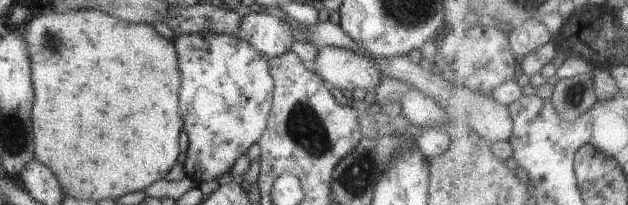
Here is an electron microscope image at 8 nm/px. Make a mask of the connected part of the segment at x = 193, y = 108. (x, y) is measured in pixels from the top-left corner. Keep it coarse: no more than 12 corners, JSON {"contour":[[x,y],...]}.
{"contour":[[236,35],[173,39],[183,166],[229,172],[266,130],[274,80]]}

